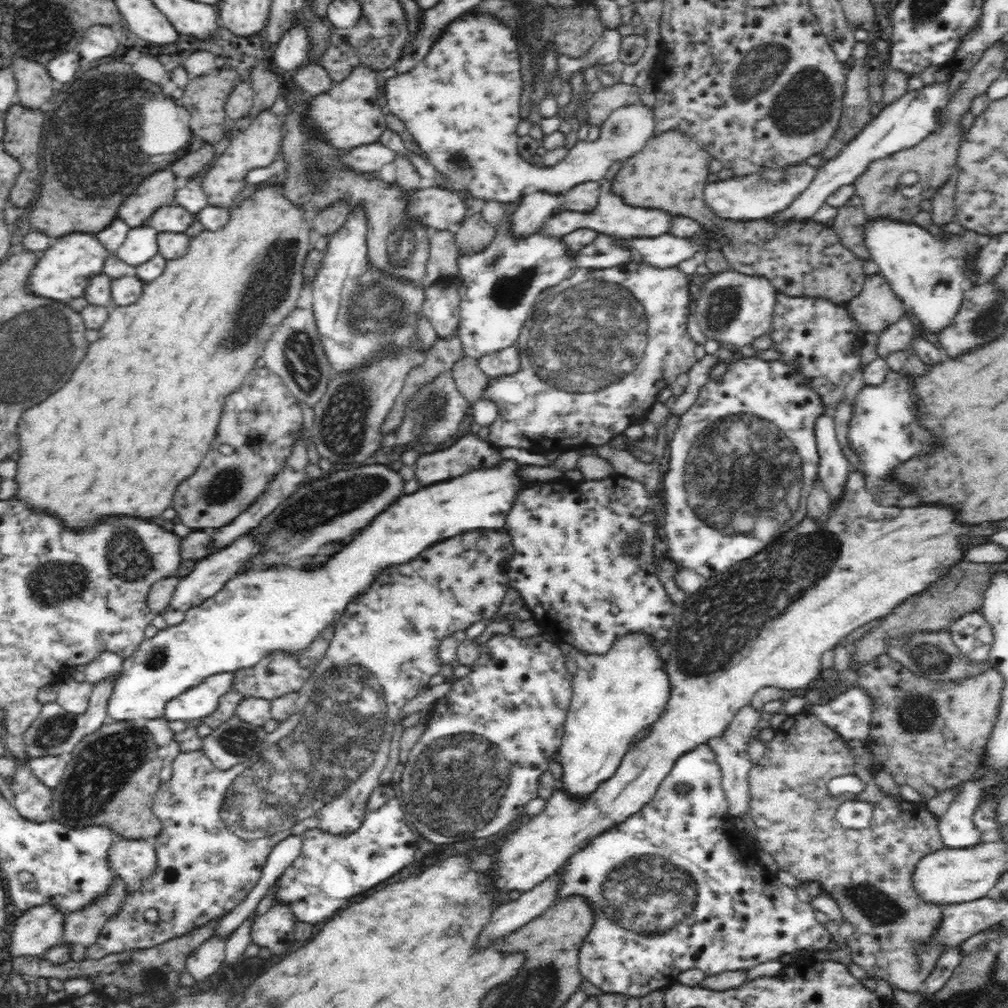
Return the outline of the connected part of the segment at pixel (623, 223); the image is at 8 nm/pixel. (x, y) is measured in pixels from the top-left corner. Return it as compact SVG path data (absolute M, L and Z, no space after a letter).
M602 178L602 180L598 180L597 182L598 198L594 210L590 210L590 212L563 210L560 214L552 216L547 220L545 226L539 230L542 233L548 233L548 235L563 237L574 229L586 227L592 228L606 236L611 236L615 240L625 241L634 237L655 237L666 234L678 217L662 208L641 208L640 206L626 203L624 197L612 189L611 181Z

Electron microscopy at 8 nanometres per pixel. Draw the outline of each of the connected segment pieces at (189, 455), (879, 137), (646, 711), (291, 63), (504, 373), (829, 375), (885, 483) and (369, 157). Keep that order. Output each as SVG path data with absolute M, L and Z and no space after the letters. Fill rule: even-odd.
M279 185L257 187L248 198L241 202L240 206L231 208L229 222L224 228L216 232L202 231L191 238L188 252L184 256L167 260L163 273L156 280L145 283L142 296L136 302L126 306L111 307L108 322L104 324L104 328L99 329L100 338L90 344L86 360L78 364L78 368L72 372L72 378L58 392L54 392L48 400L28 408L28 412L24 412L24 416L20 418L20 428L17 429L19 448L16 450L20 454L20 459L17 464L18 472L13 478L16 482L14 499L24 502L30 510L38 510L38 512L46 512L54 516L56 520L60 520L64 528L76 534L82 534L84 528L100 526L102 518L120 518L120 516L154 518L154 516L160 516L166 508L170 508L178 484L196 472L204 454L208 452L210 440L216 436L216 424L222 412L224 396L235 391L244 380L244 376L254 368L256 358L262 356L260 342L266 342L280 328L280 323L285 316L296 308L296 300L300 298L300 290L306 281L303 270L311 248L308 242L309 231L310 227L308 220L305 220L304 212L298 210L295 204L285 198L279 191ZM244 294L248 296L254 294L252 296L254 304L258 302L260 306L252 310L242 310Z
M949 82L928 85L920 90L907 91L893 104L882 108L872 117L850 142L846 142L830 159L817 168L815 177L805 191L784 212L772 216L772 221L781 225L784 219L812 217L825 203L826 197L842 185L852 184L868 165L880 163L888 155L900 151L912 151L922 140L930 137L937 128L935 112L942 108L949 93Z
M630 631L616 636L612 644L603 653L590 653L577 649L574 645L555 638L571 676L572 698L564 724L564 736L557 754L562 765L562 777L559 785L570 795L581 797L591 793L600 781L606 780L616 770L626 749L632 744L632 738L644 728L651 727L666 710L672 688L666 674L667 653L658 649L654 633Z
M301 11L298 12L298 22L296 26L292 26L287 34L282 36L282 40L276 43L276 50L274 52L274 64L285 70L291 72L296 70L303 63L309 52L309 38L306 31L299 25L299 16Z
M517 343L502 350L482 356L479 359L480 368L490 378L507 378L520 370L521 352Z
M778 293L775 300L774 320L768 336L774 342L774 350L782 354L782 360L790 361L800 369L800 373L810 379L810 385L824 395L824 401L828 408L839 404L844 389L851 380L851 376L859 367L861 359L861 348L864 343L864 334L857 332L855 324L847 315L844 304L832 304L826 299L808 299L807 297L791 297L785 293Z
M888 369L884 382L864 385L855 398L848 440L864 470L865 487L872 492L876 502L890 502L890 506L900 508L914 506L910 502L918 502L918 496L914 490L898 482L896 468L908 460L930 456L944 446L944 440L918 420L918 392L913 374L909 369Z
M374 142L353 148L342 161L346 163L346 167L352 167L352 169L358 169L358 171L372 172L380 170L384 164L390 164L396 159L396 150L392 150L392 148L388 148L380 142Z

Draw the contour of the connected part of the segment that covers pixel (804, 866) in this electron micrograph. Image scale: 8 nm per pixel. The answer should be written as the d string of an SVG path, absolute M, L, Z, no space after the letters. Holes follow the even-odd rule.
M805 710L789 715L775 729L774 737L765 744L764 756L748 772L747 783L748 813L756 826L760 850L770 854L780 868L802 882L820 881L825 892L837 902L843 920L853 926L853 933L847 939L852 962L860 965L868 976L885 978L900 990L919 990L947 949L936 937L946 904L922 899L914 888L913 878L920 859L945 847L938 829L938 816L923 802L882 793L873 780L872 769L856 763L840 733ZM846 774L856 774L862 779L863 792L832 796L827 790L827 783L833 777ZM848 800L871 803L873 815L866 828L846 828L836 819L838 807Z

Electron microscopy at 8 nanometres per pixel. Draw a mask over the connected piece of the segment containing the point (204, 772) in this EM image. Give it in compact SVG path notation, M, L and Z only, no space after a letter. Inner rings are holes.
M473 528L472 530L461 532L456 536L434 543L423 554L420 554L420 557L412 560L412 563L398 567L389 567L377 577L377 580L372 584L370 591L366 595L358 596L354 600L354 604L350 604L346 608L343 618L333 628L333 637L322 660L320 660L316 668L310 673L310 676L303 682L303 687L299 690L299 697L294 705L294 712L287 719L280 722L274 731L267 733L258 756L252 756L252 760L236 764L236 766L228 770L220 770L212 763L212 759L206 755L204 749L181 750L171 763L173 773L170 780L162 783L160 788L158 788L158 792L156 792L156 796L154 796L154 808L152 809L162 819L162 832L160 832L161 834L158 837L152 839L152 844L155 845L156 853L158 853L158 870L156 870L156 874L150 880L146 880L140 886L139 891L128 892L124 908L112 919L108 920L107 924L104 924L103 932L96 940L96 944L80 948L88 955L88 958L97 959L123 950L153 947L163 943L165 940L180 936L193 928L199 927L214 917L224 917L225 914L228 914L230 910L244 900L248 891L257 883L257 878L261 874L261 868L269 853L269 848L284 837L290 836L290 834L301 836L301 834L304 834L306 830L312 827L322 827L331 834L344 834L344 832L356 830L363 819L364 805L367 798L370 796L372 789L376 788L376 785L379 783L380 776L384 776L382 766L388 761L392 733L395 732L396 724L400 724L399 714L401 708L406 704L407 700L429 689L428 682L430 682L432 676L447 671L437 657L440 641L443 638L452 636L454 632L466 631L466 629L474 623L480 622L480 620L493 620L498 614L502 599L510 588L507 573L500 569L500 564L509 562L510 557L512 557L510 556L512 548L511 538L504 530L494 530L492 532L492 529L480 530L480 528ZM150 908L157 910L157 922L152 923L146 920L144 912Z

